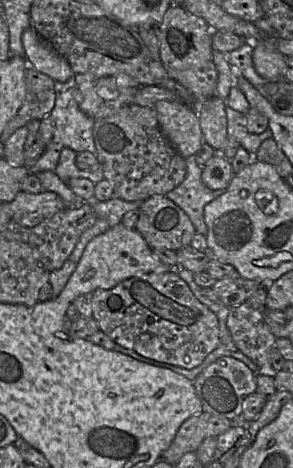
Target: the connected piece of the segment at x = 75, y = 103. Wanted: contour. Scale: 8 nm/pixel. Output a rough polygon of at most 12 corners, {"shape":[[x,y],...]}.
{"shape":[[74,77],[55,81],[54,133],[31,173],[54,171],[63,148],[97,157],[95,120]]}

